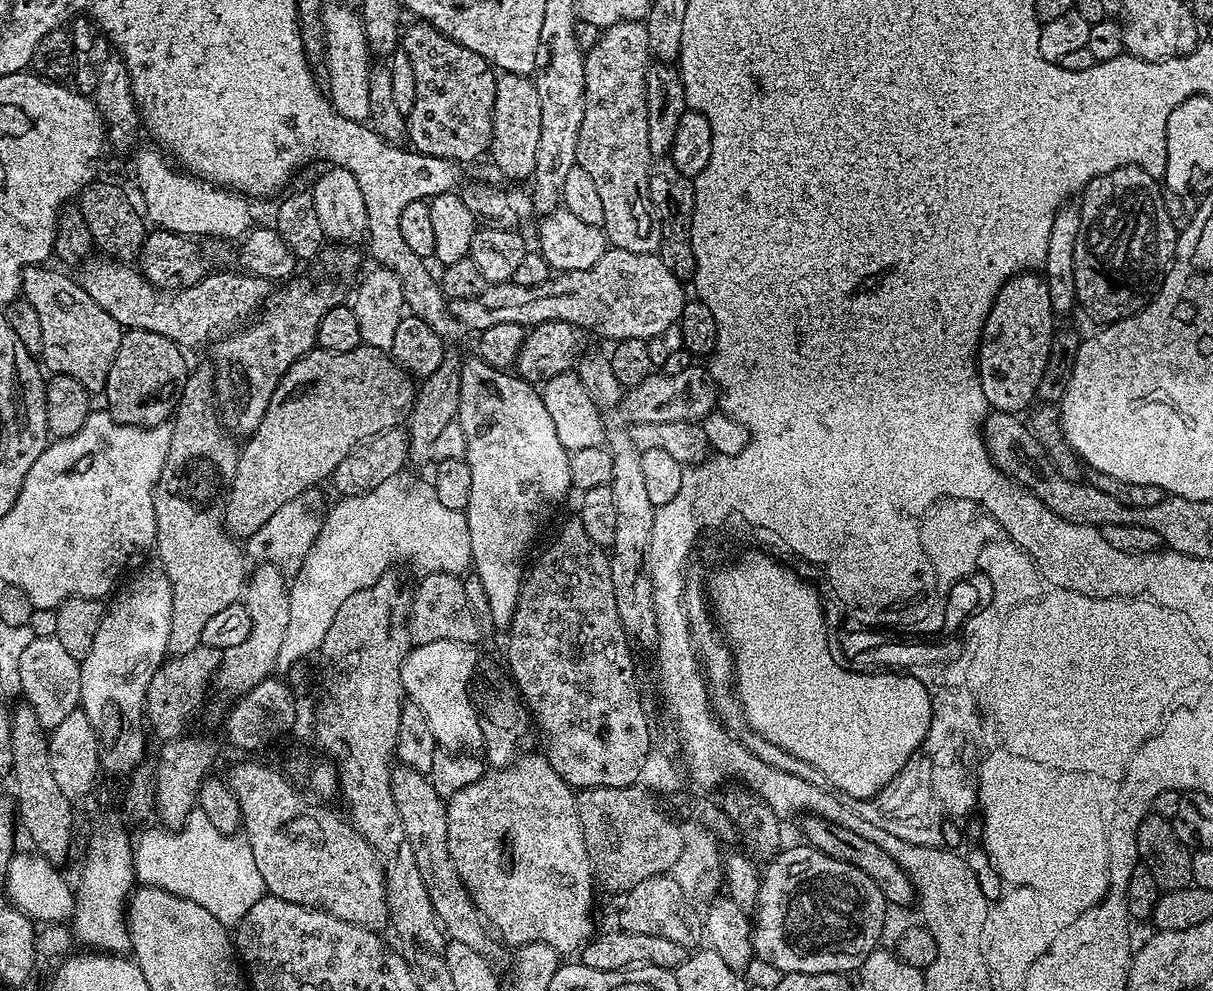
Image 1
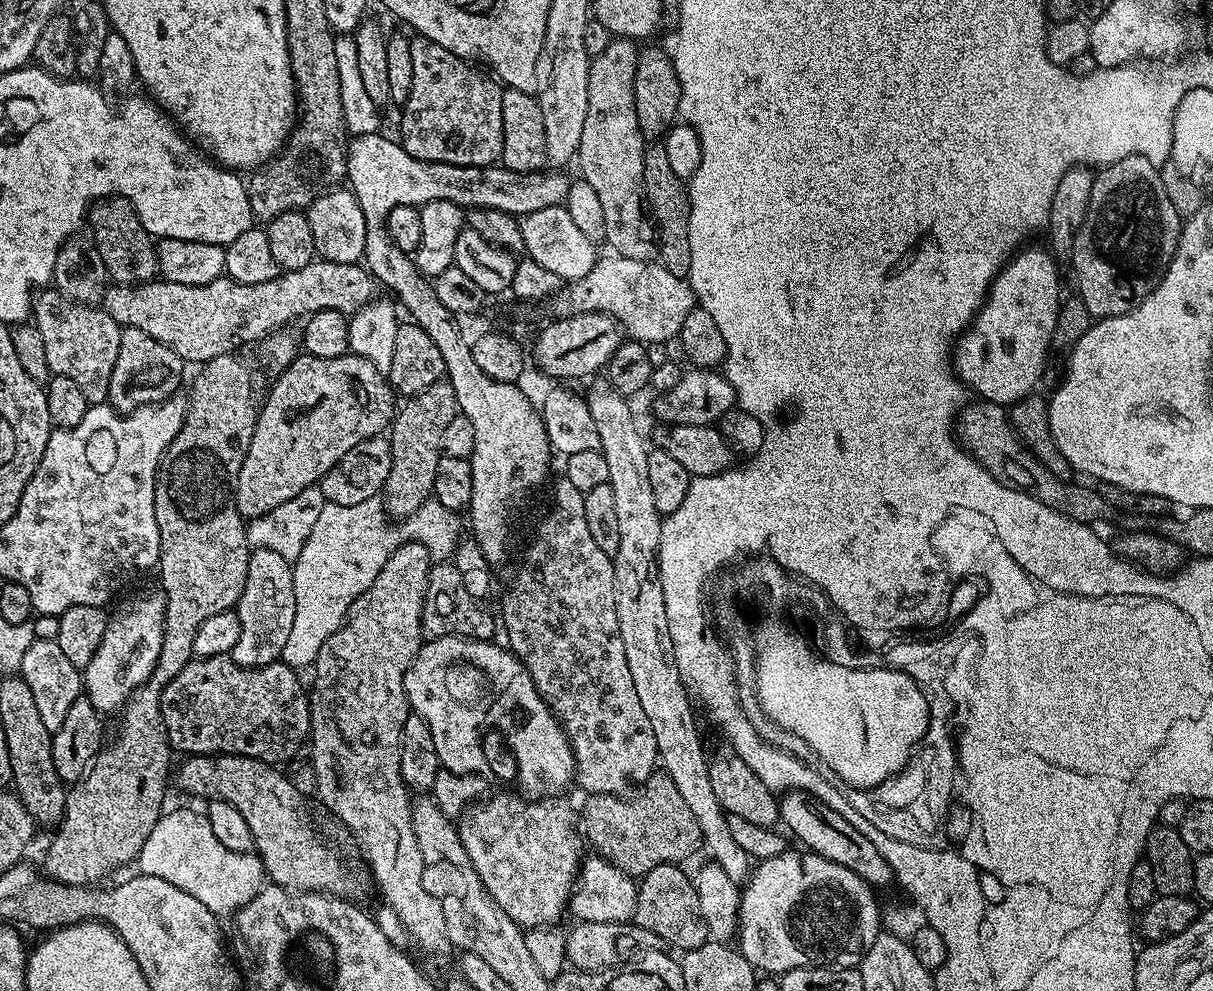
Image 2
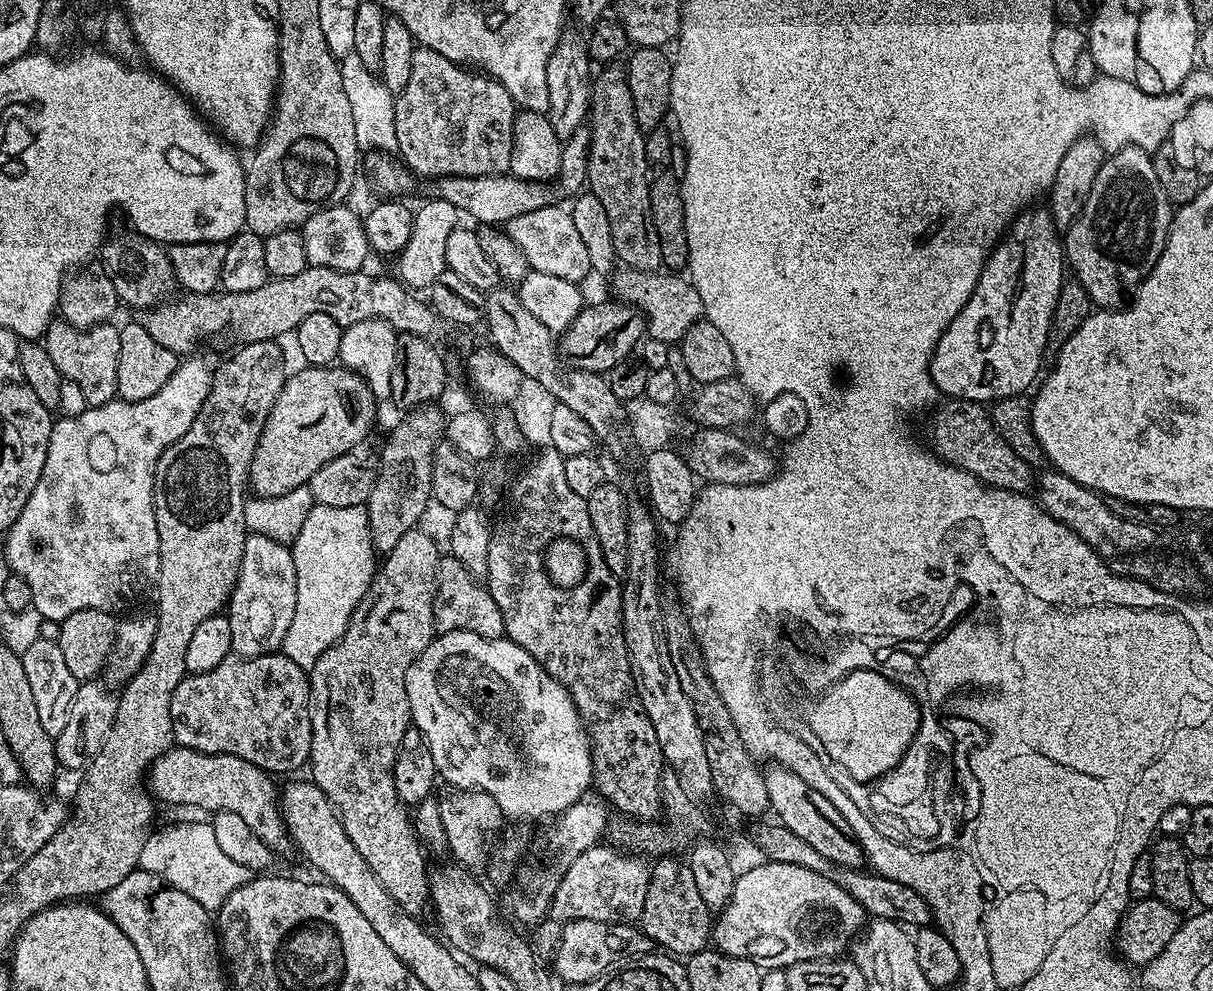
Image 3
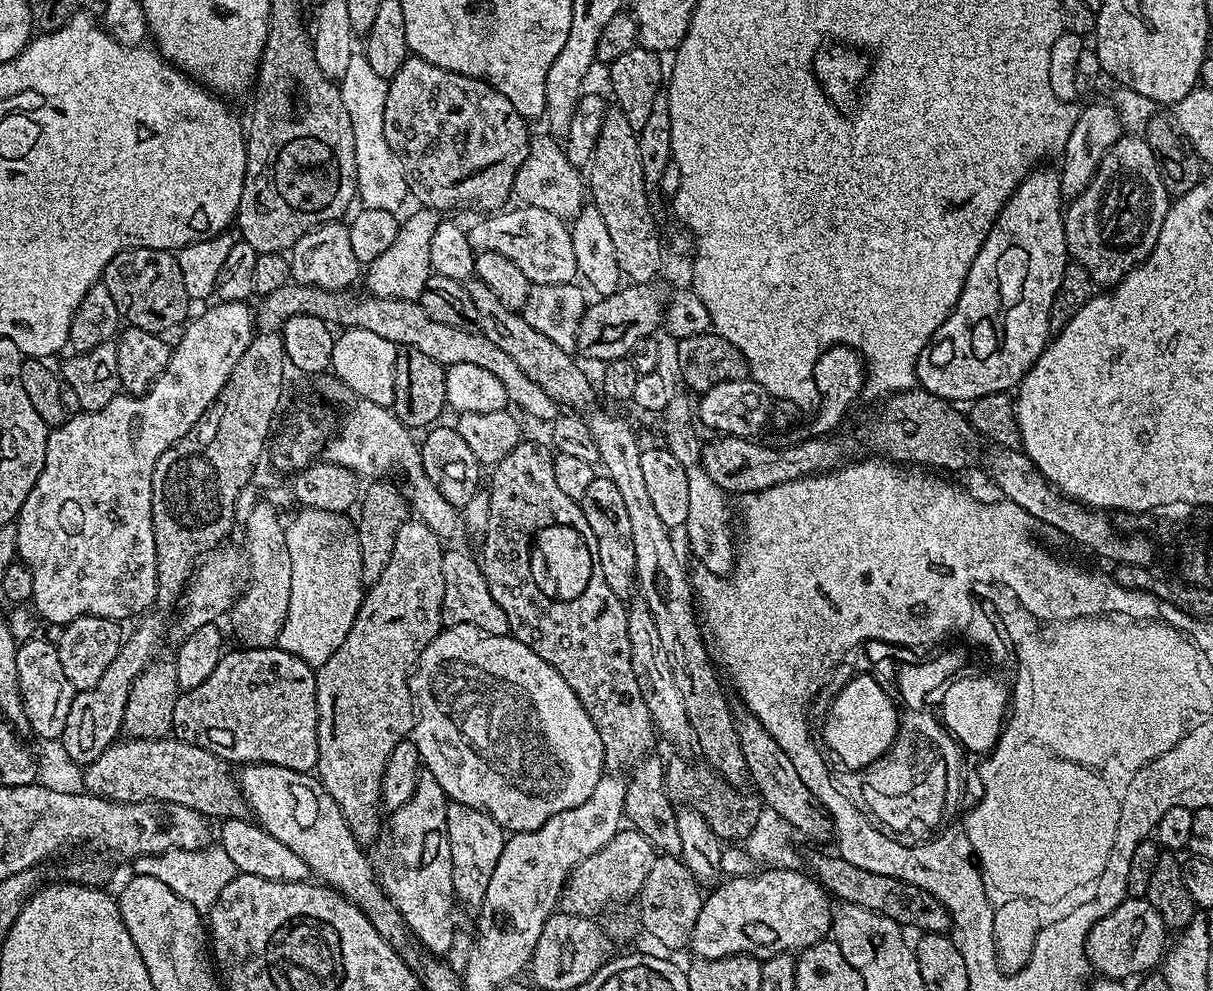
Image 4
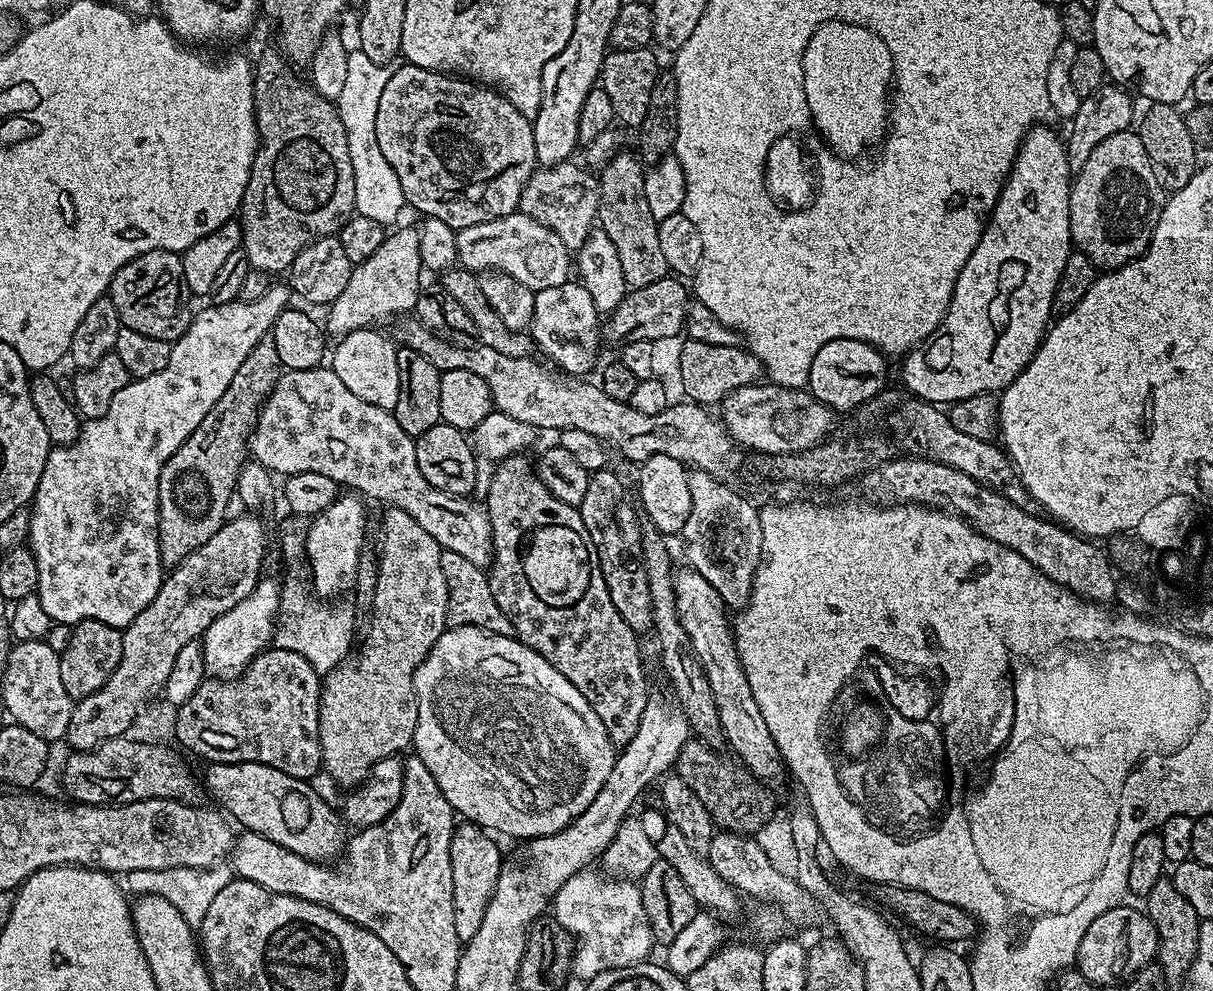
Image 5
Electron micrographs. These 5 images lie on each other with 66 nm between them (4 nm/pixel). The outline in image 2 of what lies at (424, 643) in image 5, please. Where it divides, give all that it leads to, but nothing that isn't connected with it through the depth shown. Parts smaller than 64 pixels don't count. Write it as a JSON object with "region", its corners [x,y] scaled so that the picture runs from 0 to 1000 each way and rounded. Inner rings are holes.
{"region":[[[344,545],[329,549],[325,555],[325,559],[322,559],[318,571],[315,571],[312,583],[308,583],[306,591],[298,599],[295,599],[293,606],[289,610],[287,621],[284,623],[279,636],[275,640],[272,640],[272,644],[269,644],[265,656],[262,656],[259,671],[261,683],[258,684],[257,690],[256,686],[256,713],[257,715],[256,755],[257,751],[257,779],[261,782],[261,799],[264,802],[265,809],[280,826],[278,828],[286,836],[287,843],[292,849],[293,855],[295,857],[309,895],[310,892],[313,895],[313,904],[317,907],[314,909],[319,915],[323,916],[325,922],[328,922],[328,926],[331,926],[331,934],[335,934],[340,954],[344,953],[353,965],[369,965],[371,963],[373,964],[374,958],[371,947],[368,942],[368,926],[364,923],[364,914],[361,914],[361,906],[358,906],[358,902],[353,901],[351,894],[348,894],[348,858],[345,858],[345,846],[341,846],[341,836],[340,834],[340,810],[338,806],[336,807],[338,796],[334,791],[330,780],[330,746],[331,745],[331,737],[333,736],[335,725],[338,721],[336,701],[333,695],[333,681],[336,679],[336,673],[340,671],[340,666],[345,660],[348,649],[350,600],[353,594],[353,577],[355,575],[357,568],[356,562],[353,559],[353,553],[348,551]]]}

